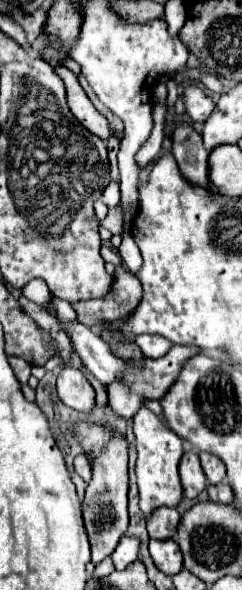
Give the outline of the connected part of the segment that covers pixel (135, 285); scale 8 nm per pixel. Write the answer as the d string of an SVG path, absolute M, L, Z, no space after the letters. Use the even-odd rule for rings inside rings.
M101 247L101 257L105 261L115 263L115 283L111 291L103 299L91 299L91 301L77 301L73 303L77 311L77 319L95 329L103 319L113 321L113 319L125 319L129 311L137 309L137 303L141 303L141 283L139 279L121 269L121 257L111 251L111 247Z

